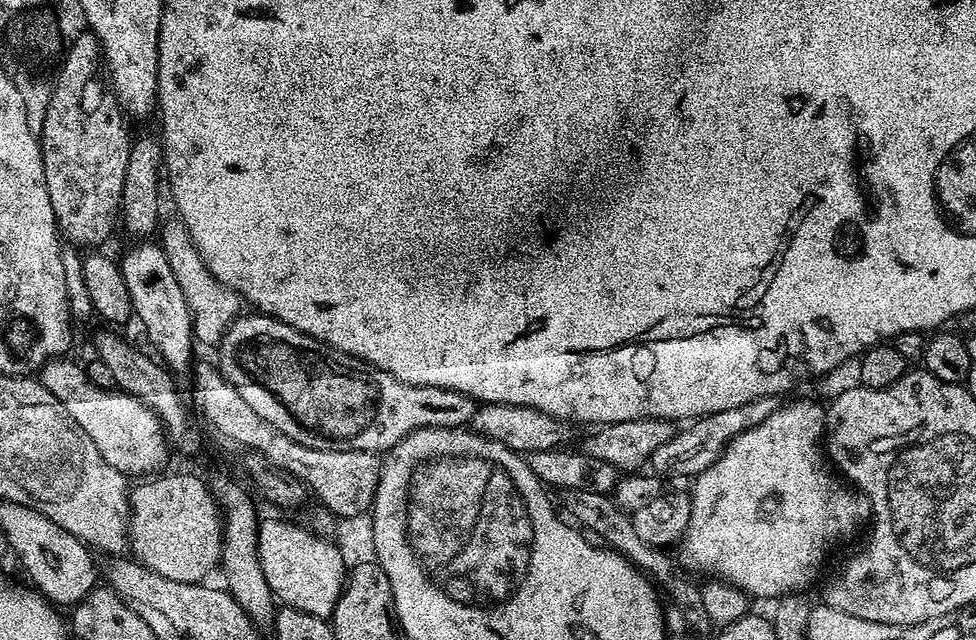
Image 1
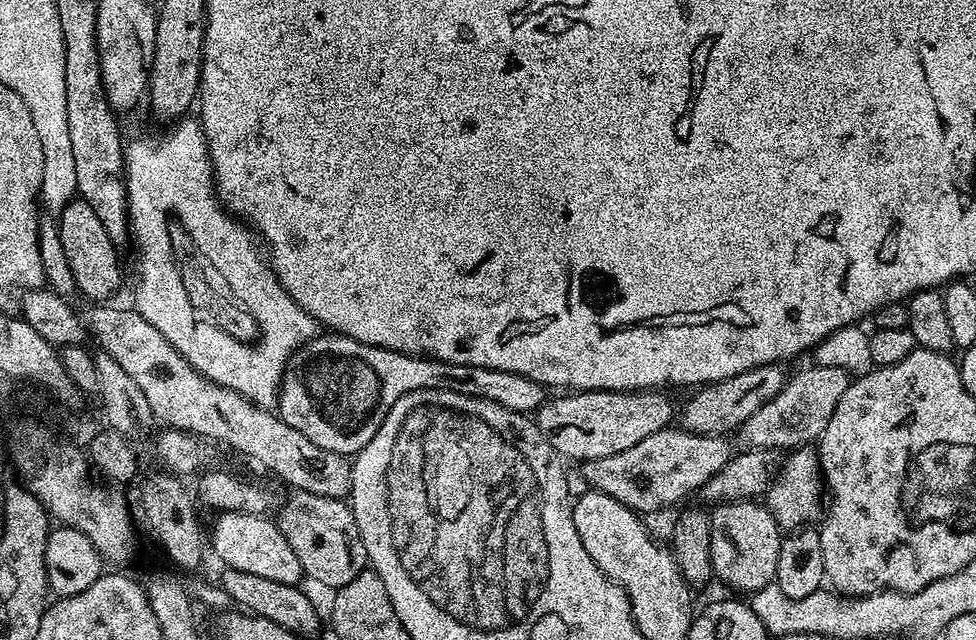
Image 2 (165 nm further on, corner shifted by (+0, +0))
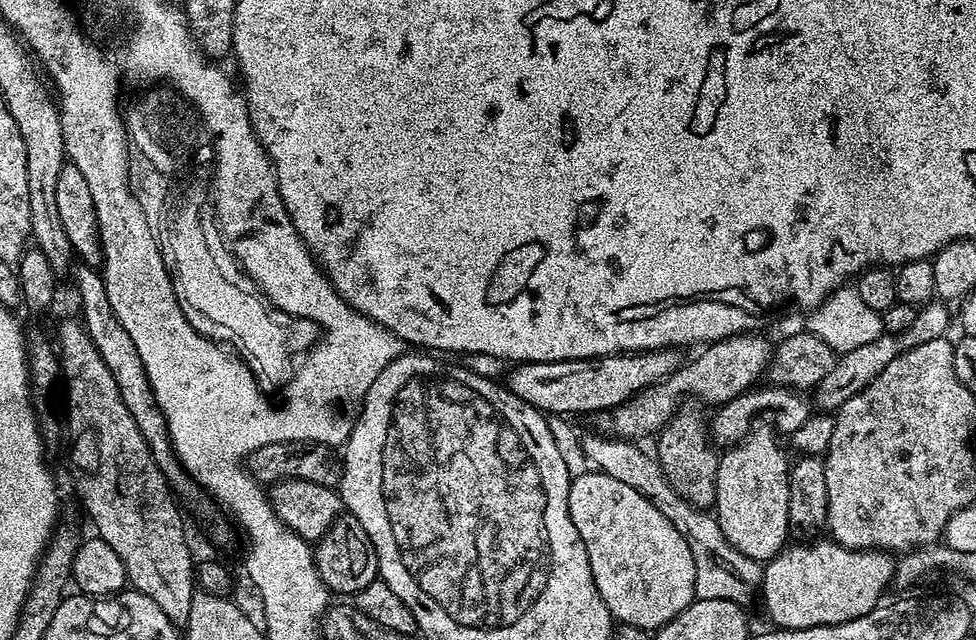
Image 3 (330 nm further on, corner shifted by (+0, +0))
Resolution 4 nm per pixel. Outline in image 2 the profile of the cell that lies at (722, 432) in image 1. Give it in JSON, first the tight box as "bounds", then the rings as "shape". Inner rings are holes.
{"bounds":[738,363,850,450],"shape":[[[813,363],[809,368],[800,368],[784,381],[784,388],[770,398],[739,428],[738,436],[745,440],[749,449],[795,450],[801,446],[811,445],[819,441],[820,435],[830,422],[830,414],[834,414],[834,406],[838,406],[838,398],[846,394],[850,383],[849,373],[838,370],[834,366],[818,366]]]}

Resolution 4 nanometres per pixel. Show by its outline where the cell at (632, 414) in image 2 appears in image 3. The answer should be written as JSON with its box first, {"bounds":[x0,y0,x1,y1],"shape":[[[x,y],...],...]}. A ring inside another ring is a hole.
{"bounds":[607,332,774,441],"shape":[[[746,332],[743,336],[731,336],[725,340],[715,340],[712,344],[707,345],[692,361],[681,363],[680,369],[674,374],[670,374],[662,382],[652,384],[649,388],[644,388],[636,395],[631,396],[624,404],[619,404],[617,408],[611,409],[608,420],[607,431],[613,437],[623,438],[635,441],[636,436],[655,437],[660,430],[667,426],[668,420],[671,419],[676,412],[679,412],[685,402],[696,402],[692,400],[701,400],[704,404],[712,404],[711,406],[719,406],[730,402],[734,398],[738,398],[744,392],[749,391],[757,383],[755,382],[759,376],[763,377],[768,369],[768,365],[772,359],[774,351],[773,345],[768,345],[768,340],[764,336],[760,336],[756,332]]]}

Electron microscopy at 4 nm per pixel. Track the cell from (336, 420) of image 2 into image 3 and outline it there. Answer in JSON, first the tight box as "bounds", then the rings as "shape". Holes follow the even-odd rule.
{"bounds":[506,348,682,417],"shape":[[[659,348],[653,352],[634,352],[618,356],[599,356],[589,360],[563,360],[562,362],[520,362],[515,365],[512,373],[507,373],[506,387],[522,402],[534,406],[539,412],[567,417],[568,412],[600,412],[617,408],[626,403],[631,396],[636,395],[652,384],[662,382],[670,374],[680,369],[682,363],[681,349]]]}

